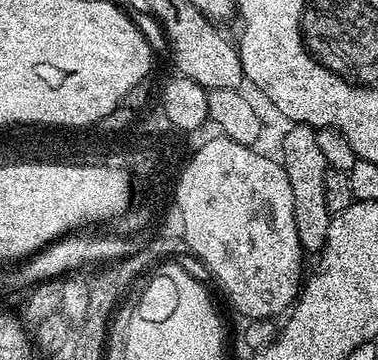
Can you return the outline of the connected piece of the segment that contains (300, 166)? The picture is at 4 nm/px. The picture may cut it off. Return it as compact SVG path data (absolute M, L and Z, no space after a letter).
M294 123L282 137L282 155L280 162L286 169L288 180L292 185L292 196L295 204L296 230L300 243L307 254L321 253L328 239L328 227L331 214L324 203L324 175L328 168L324 154L316 140L318 130L313 125Z

